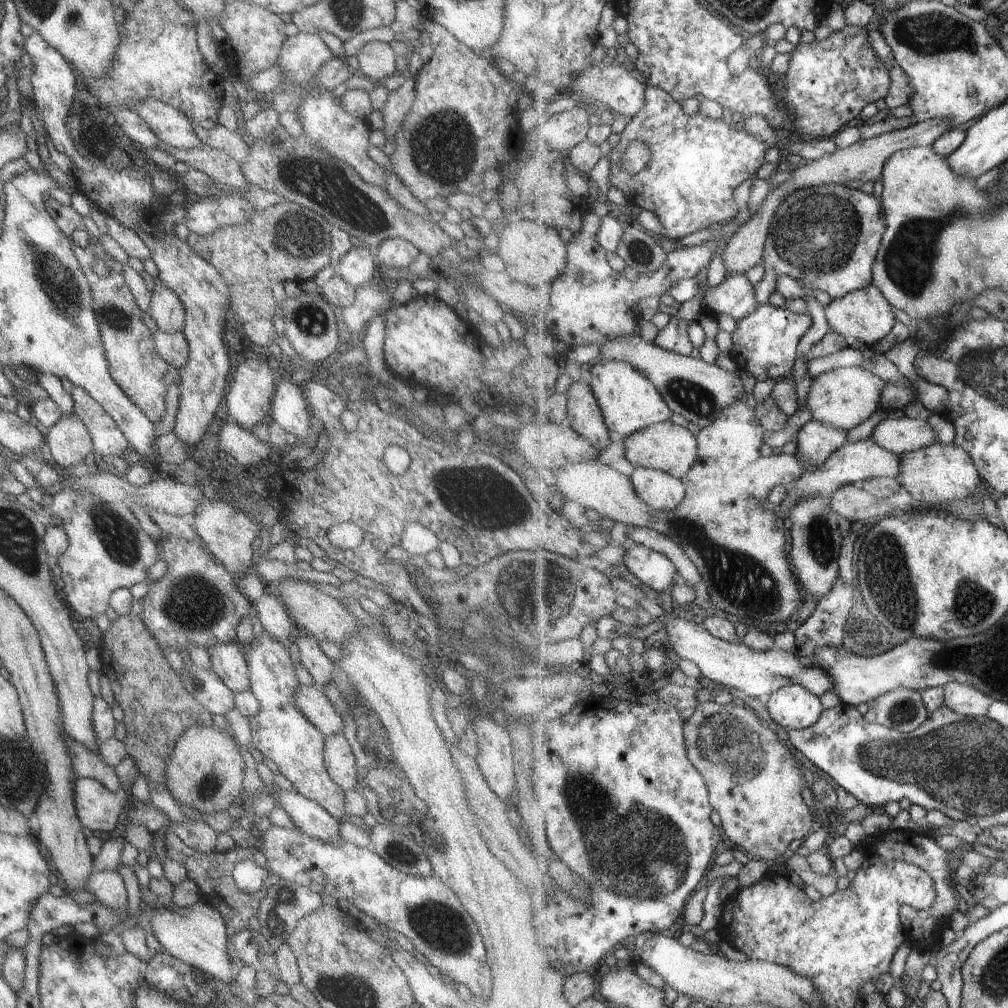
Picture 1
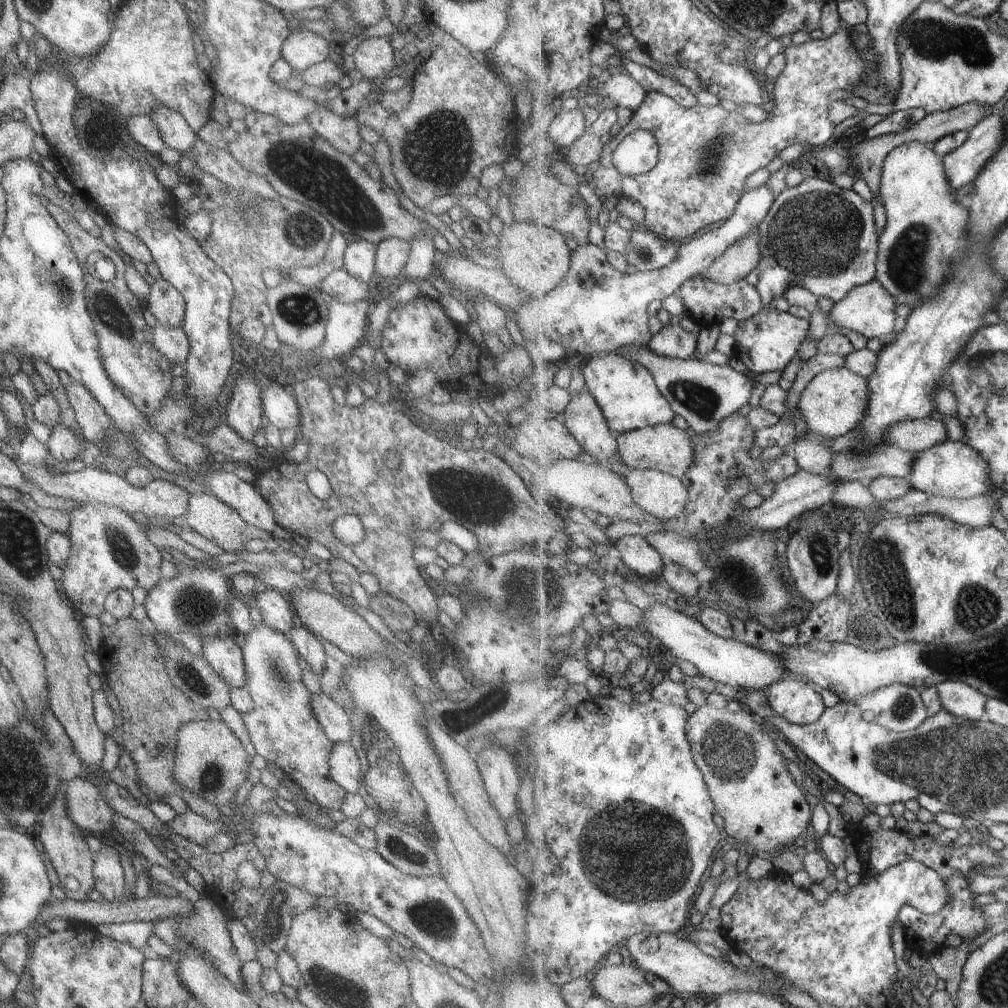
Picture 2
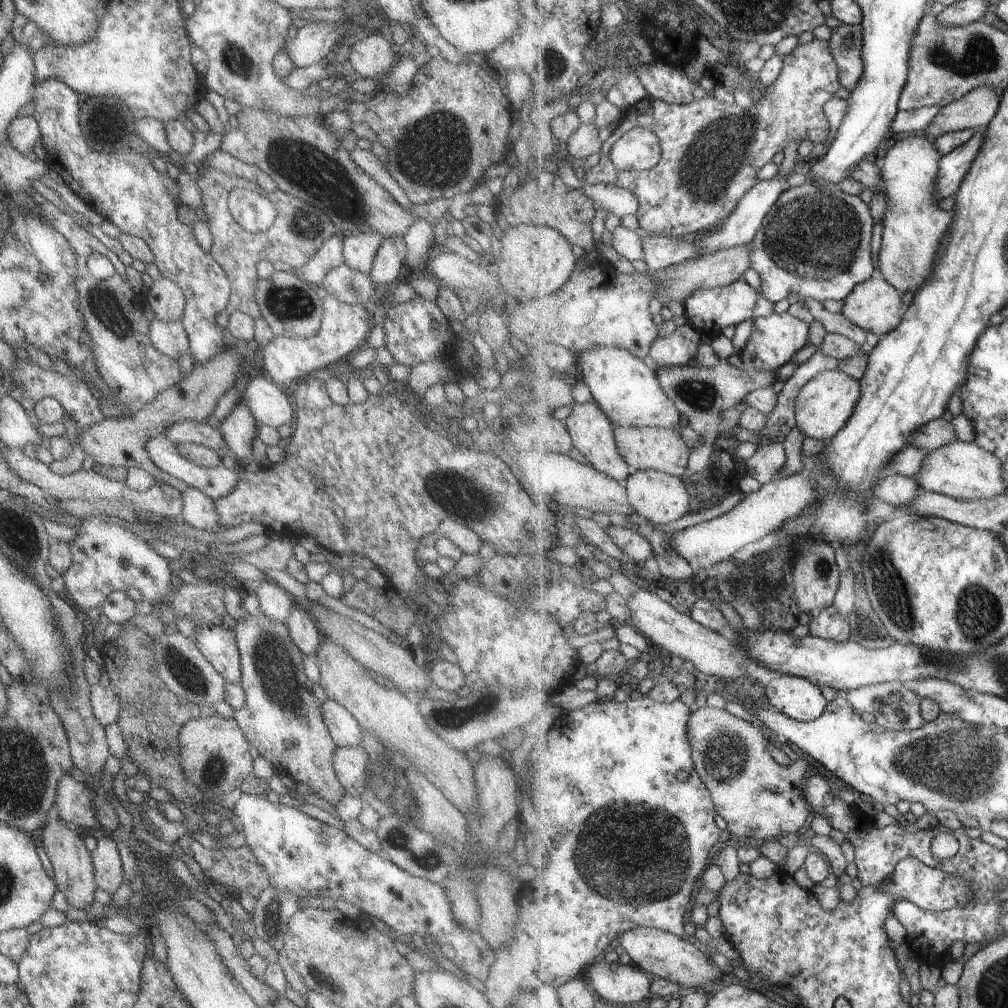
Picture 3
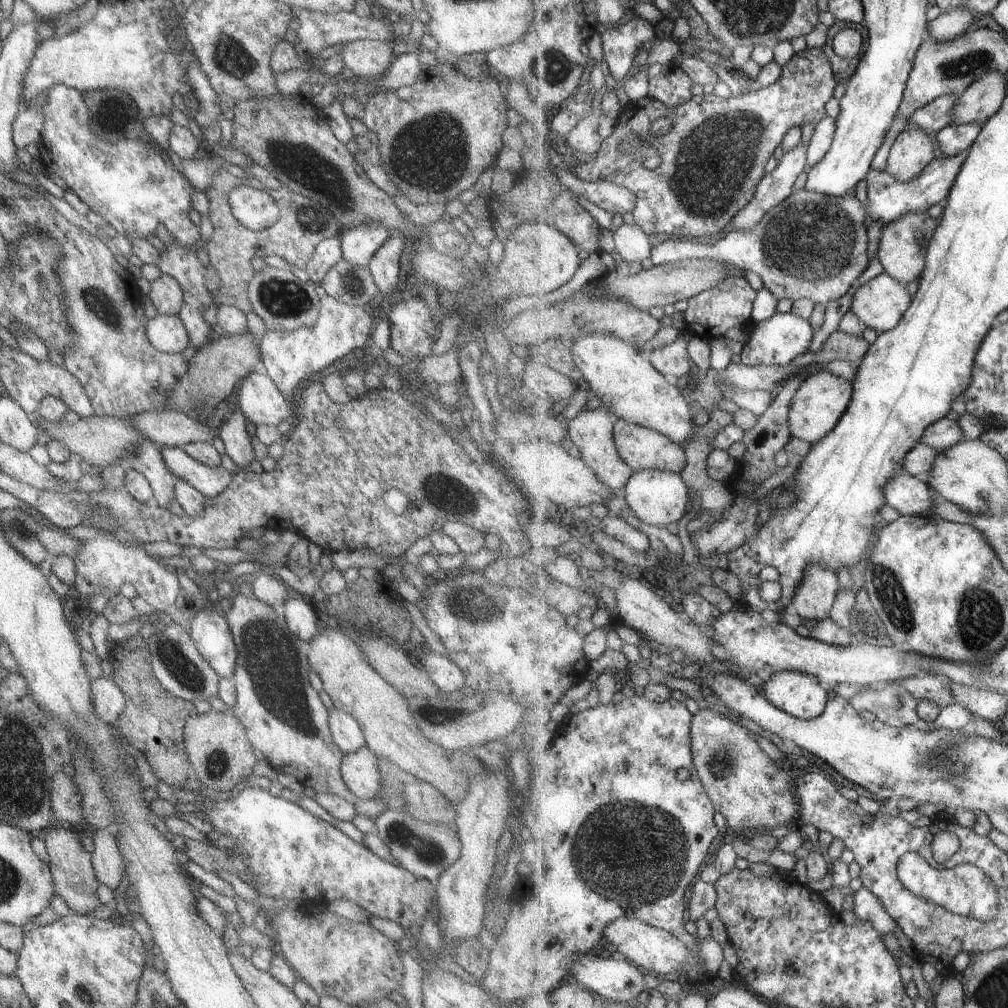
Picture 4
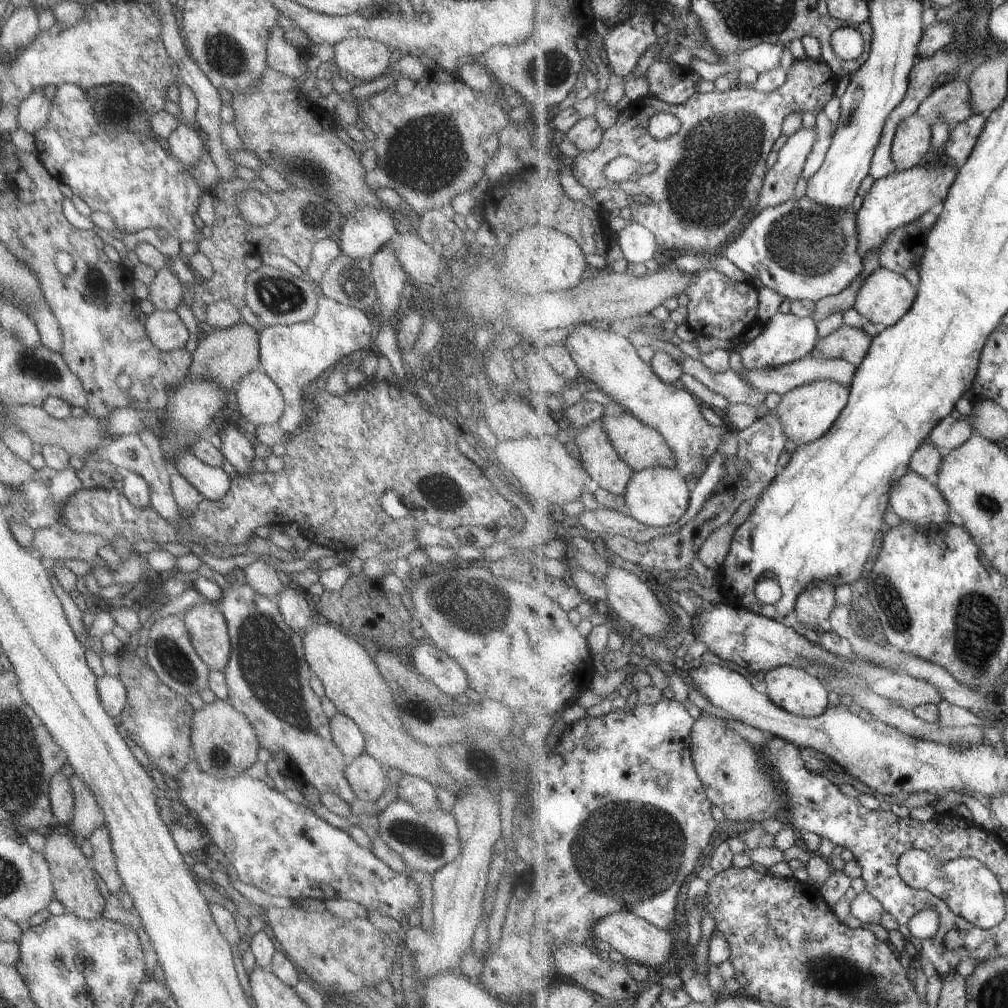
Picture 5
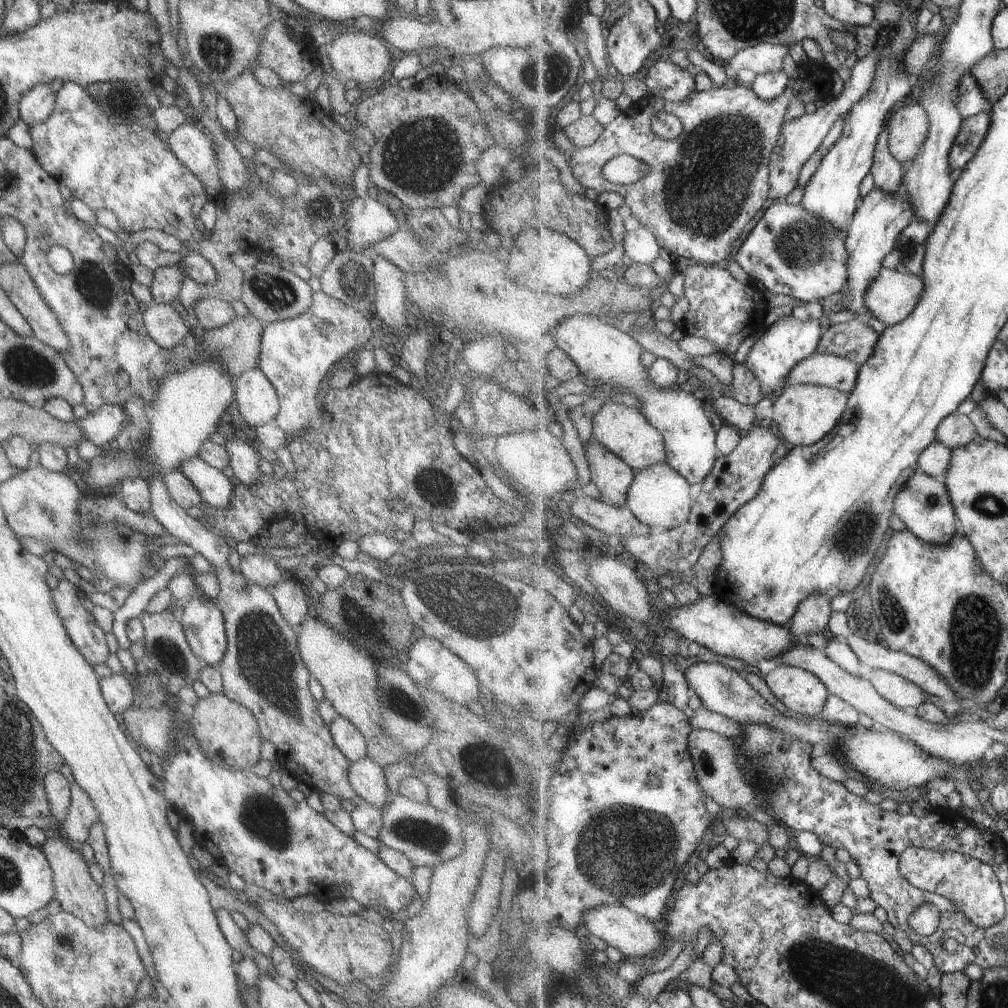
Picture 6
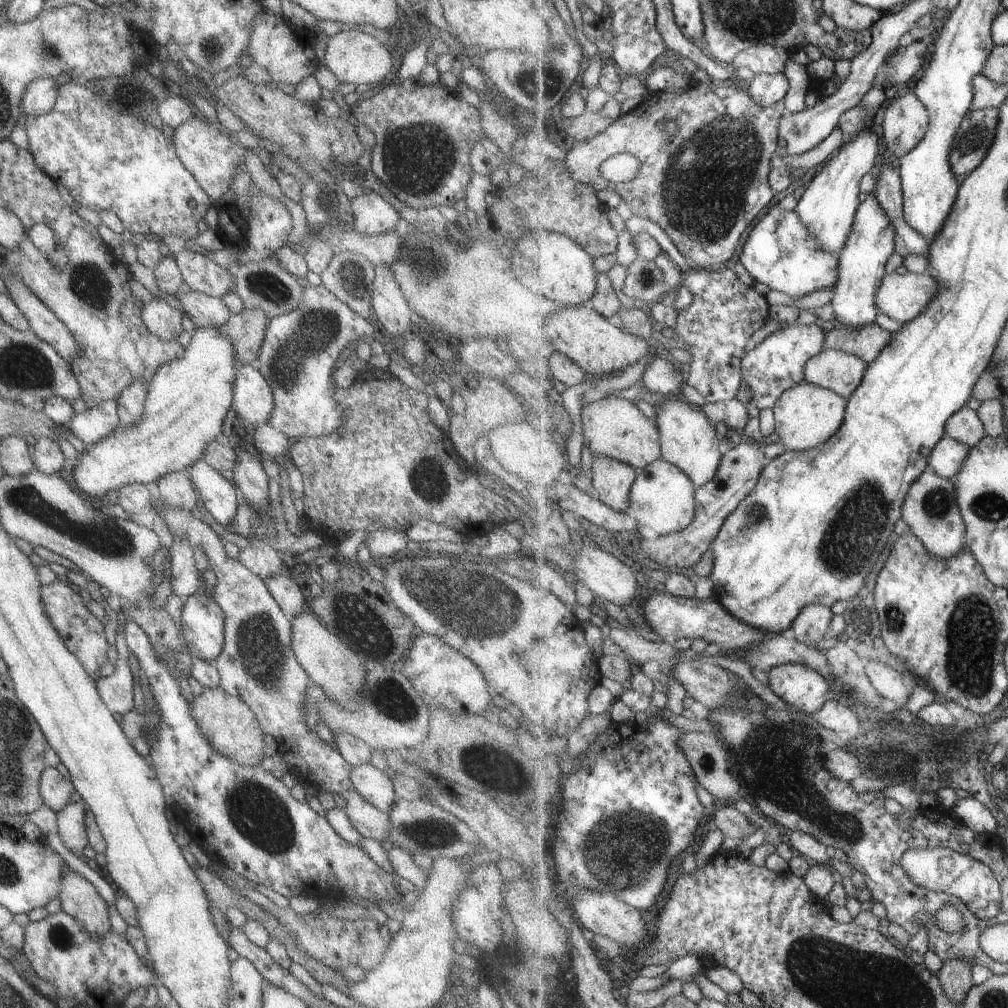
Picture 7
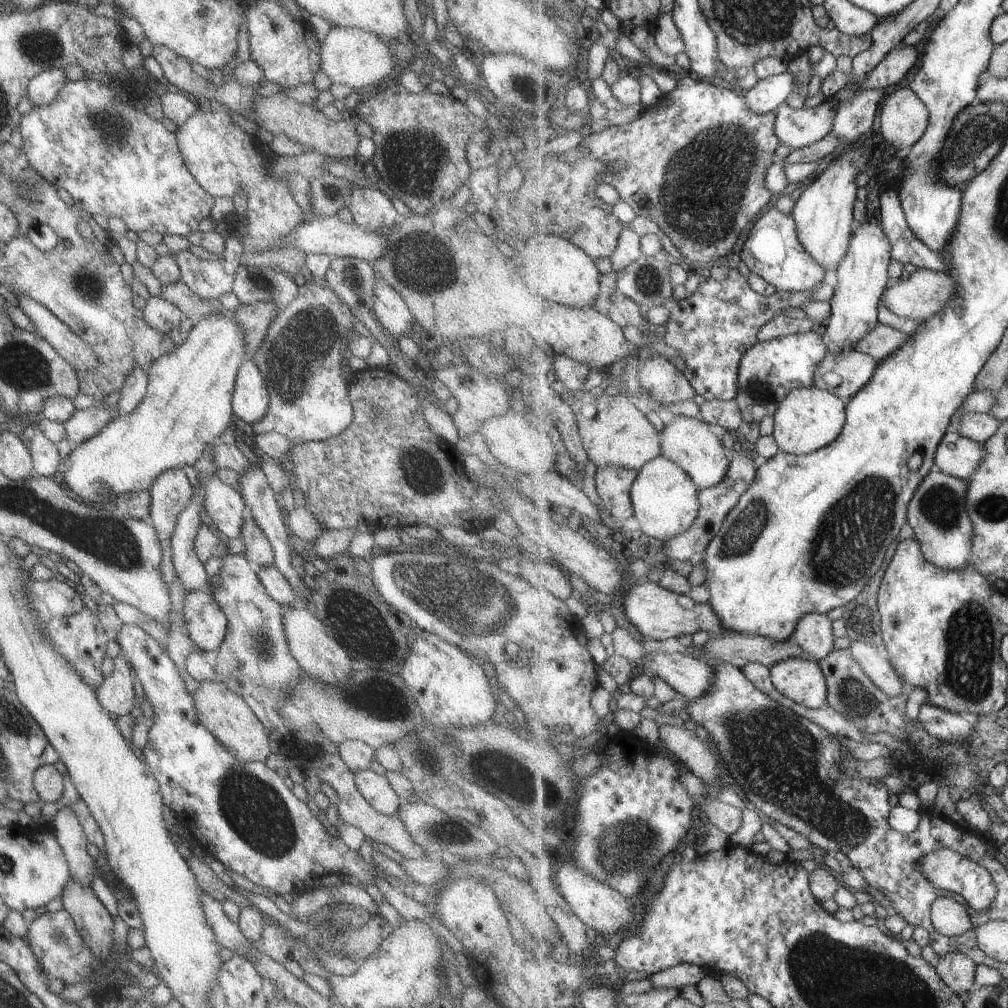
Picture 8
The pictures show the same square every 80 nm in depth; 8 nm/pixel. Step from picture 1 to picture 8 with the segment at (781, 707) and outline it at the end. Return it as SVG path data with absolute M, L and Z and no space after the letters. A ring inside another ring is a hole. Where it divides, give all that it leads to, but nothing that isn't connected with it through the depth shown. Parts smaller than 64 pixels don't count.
M791 657L770 668L773 684L781 694L810 709L821 709L828 702L828 681L820 662Z

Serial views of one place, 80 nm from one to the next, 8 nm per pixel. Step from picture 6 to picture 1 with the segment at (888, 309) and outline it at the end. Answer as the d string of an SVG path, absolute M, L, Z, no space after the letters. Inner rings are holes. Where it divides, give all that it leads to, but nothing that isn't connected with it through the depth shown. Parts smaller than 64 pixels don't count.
M875 284L850 292L844 297L832 299L828 305L823 306L829 324L829 332L839 333L846 337L852 336L863 342L867 348L875 346L895 328L893 307L884 292L881 292L881 289Z

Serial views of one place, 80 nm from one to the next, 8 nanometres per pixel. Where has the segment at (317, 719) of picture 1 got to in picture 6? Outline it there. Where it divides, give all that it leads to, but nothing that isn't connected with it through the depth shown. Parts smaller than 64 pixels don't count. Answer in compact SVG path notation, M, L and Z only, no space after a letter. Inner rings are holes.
M336 715L328 724L328 729L332 743L350 763L365 757L365 739L346 718Z

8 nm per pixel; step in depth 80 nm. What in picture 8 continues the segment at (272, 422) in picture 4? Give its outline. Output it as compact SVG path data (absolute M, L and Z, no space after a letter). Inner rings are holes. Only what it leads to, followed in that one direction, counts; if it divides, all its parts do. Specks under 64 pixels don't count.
M243 360L234 378L230 400L232 414L249 425L256 423L267 410L268 396L263 377L253 360Z

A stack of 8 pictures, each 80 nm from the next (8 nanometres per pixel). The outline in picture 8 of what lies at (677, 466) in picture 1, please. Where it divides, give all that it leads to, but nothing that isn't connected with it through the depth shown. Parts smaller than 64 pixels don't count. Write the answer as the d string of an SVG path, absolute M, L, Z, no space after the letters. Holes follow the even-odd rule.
M560 388L560 392L574 410L584 447L590 460L597 466L617 465L640 471L649 461L663 456L661 433L647 420L645 413L629 401L625 393L595 398L587 390L570 393Z

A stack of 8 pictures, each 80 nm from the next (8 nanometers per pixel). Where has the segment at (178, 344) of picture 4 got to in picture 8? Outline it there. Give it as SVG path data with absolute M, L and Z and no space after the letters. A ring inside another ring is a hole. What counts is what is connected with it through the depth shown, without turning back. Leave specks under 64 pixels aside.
M149 297L143 306L143 320L157 332L165 333L178 328L183 319L182 312L168 300L161 297Z

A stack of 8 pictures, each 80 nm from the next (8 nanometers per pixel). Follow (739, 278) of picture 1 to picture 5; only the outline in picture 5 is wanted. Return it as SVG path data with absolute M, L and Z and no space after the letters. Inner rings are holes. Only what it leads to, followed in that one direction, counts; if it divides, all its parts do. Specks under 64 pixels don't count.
M704 269L693 274L692 284L686 288L686 296L689 298L686 322L695 334L727 338L737 343L751 327L763 325L758 318L759 289L749 280L738 282L713 269Z

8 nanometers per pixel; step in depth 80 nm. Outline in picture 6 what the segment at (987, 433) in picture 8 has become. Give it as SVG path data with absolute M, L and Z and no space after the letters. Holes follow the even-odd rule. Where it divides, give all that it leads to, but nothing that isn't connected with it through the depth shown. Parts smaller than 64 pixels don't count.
M963 413L946 416L937 427L936 441L945 443L952 451L967 446L977 438L973 420Z

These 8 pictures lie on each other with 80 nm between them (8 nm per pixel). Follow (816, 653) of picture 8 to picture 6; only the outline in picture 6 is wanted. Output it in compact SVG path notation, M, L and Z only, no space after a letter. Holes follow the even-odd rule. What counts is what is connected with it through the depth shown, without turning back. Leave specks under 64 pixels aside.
M825 593L808 596L799 604L789 629L799 643L808 645L809 634L827 635L827 624L833 613L830 596Z

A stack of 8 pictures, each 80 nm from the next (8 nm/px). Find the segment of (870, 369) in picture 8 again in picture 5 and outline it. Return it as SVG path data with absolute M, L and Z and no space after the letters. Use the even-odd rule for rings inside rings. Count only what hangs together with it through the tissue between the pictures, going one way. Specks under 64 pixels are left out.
M805 356L798 361L787 363L774 369L743 369L742 379L746 383L749 383L762 393L771 394L771 392L776 392L783 396L798 386L823 379L834 380L849 387L853 382L858 367L845 359L815 359Z

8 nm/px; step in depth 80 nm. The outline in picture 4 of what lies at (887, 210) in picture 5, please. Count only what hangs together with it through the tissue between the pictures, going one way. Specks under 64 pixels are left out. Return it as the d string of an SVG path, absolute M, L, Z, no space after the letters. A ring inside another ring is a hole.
M970 148L950 157L940 154L931 164L928 164L928 167L917 179L909 183L901 182L901 180L889 174L886 170L871 168L865 178L869 200L867 204L870 210L868 225L872 220L880 220L885 226L905 216L908 212L929 211L934 204L947 199L953 186L955 186L961 169L964 167L969 151Z

